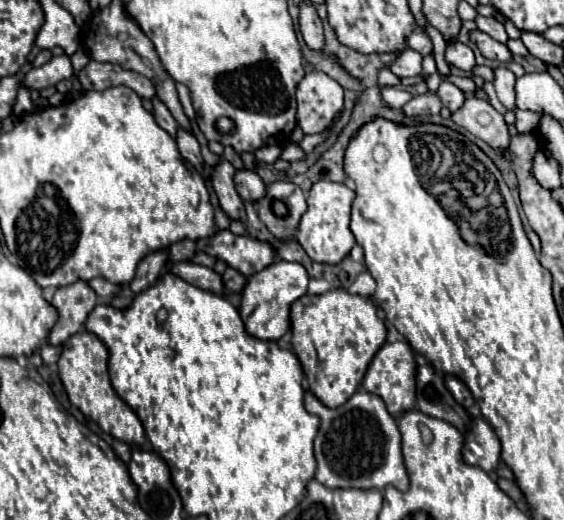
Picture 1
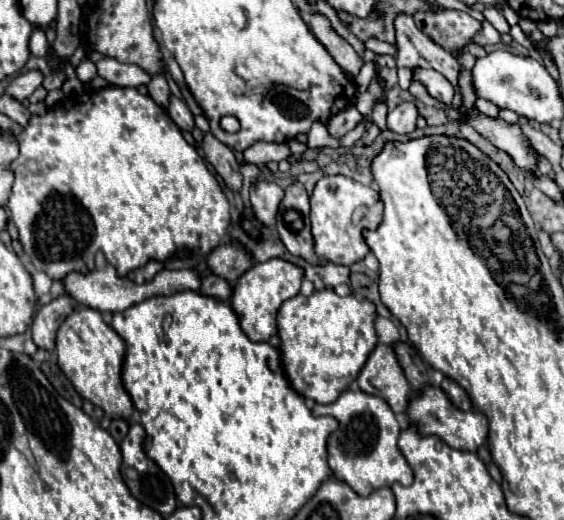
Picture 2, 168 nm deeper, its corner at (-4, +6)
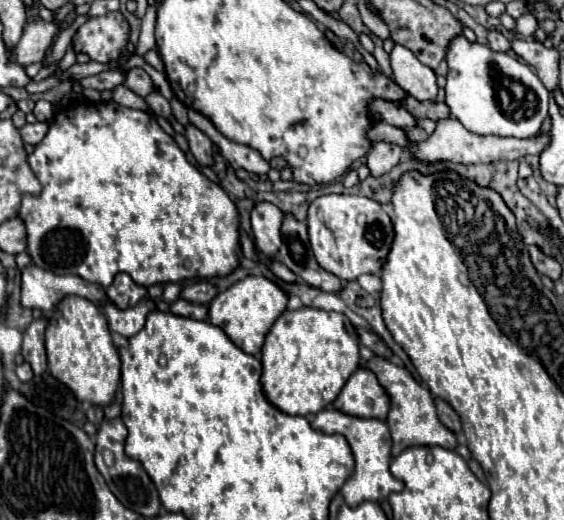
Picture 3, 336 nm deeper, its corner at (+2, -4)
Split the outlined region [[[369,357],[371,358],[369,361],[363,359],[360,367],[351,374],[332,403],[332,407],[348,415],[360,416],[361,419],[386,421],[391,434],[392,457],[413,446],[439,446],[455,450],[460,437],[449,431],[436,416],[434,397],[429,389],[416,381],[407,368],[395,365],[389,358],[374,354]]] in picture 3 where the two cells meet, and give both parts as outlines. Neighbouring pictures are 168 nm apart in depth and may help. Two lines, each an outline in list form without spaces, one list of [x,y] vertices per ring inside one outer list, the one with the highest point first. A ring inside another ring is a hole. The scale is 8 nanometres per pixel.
[[[374,354],[369,355],[371,359],[363,359],[361,366],[369,369],[377,376],[379,384],[389,396],[389,411],[387,414],[387,428],[391,434],[391,455],[396,457],[404,449],[413,446],[433,447],[439,446],[444,449],[455,450],[460,442],[459,435],[449,431],[438,416],[436,416],[436,407],[434,397],[424,384],[416,381],[412,374],[403,366],[395,365],[389,358],[380,357]]]
[[[360,365],[345,383],[332,407],[348,415],[360,416],[361,419],[386,421],[389,396],[379,384],[377,376]]]

